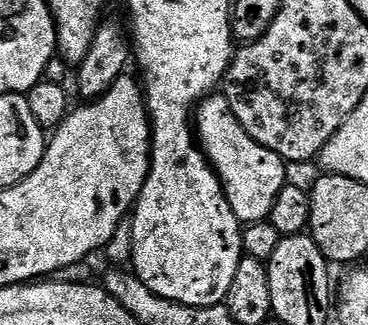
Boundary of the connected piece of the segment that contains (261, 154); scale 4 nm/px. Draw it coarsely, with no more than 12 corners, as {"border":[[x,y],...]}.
{"border":[[213,92],[194,111],[198,145],[234,216],[262,222],[286,185]]}

